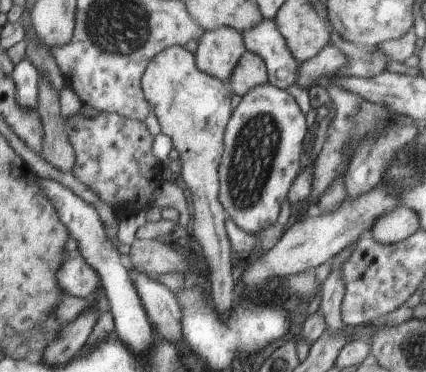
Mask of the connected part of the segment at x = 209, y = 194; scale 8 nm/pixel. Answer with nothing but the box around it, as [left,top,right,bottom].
[143,46,239,319]

